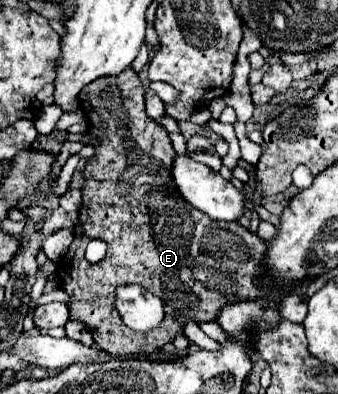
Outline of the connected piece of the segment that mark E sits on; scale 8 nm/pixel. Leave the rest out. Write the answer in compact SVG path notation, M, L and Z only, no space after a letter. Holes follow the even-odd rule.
M126 67L114 77L98 77L90 85L82 87L78 99L90 119L90 137L84 139L84 143L94 145L96 153L88 159L84 171L84 205L74 227L74 241L56 269L62 289L72 295L72 303L68 305L70 319L84 321L94 331L94 341L100 349L122 357L142 357L152 355L166 343L172 343L176 337L184 335L186 323L214 321L222 307L240 301L256 301L262 297L262 287L256 281L268 273L266 241L242 227L238 221L210 221L210 217L190 209L190 205L186 205L186 201L174 193L174 183L170 185L170 165L176 153L172 149L168 131L144 111L144 87L138 73L132 67ZM92 239L104 239L108 243L106 257L100 263L88 263L84 257L86 245ZM132 283L146 287L164 303L166 317L162 325L150 333L134 333L124 325L116 309L116 289L120 285Z

